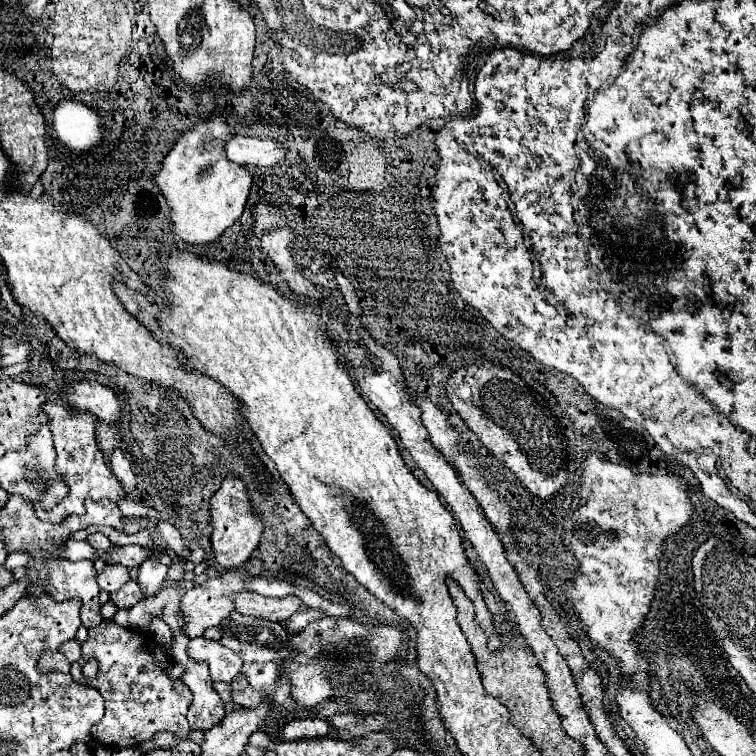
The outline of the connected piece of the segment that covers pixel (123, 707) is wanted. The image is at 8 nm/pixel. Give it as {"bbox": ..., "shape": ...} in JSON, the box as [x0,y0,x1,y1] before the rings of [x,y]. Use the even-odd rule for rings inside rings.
{"bbox":[70,620,192,746],"shape":[[[102,620],[96,628],[88,630],[88,638],[82,644],[82,658],[72,664],[70,674],[76,682],[96,688],[106,702],[104,718],[94,724],[92,736],[104,746],[136,746],[150,740],[156,732],[172,732],[186,738],[190,724],[186,712],[192,700],[190,688],[182,680],[170,680],[166,668],[170,666],[166,650],[152,640],[146,632],[134,628],[122,628],[114,620]],[[94,658],[98,672],[94,678],[82,674],[82,666]]]}

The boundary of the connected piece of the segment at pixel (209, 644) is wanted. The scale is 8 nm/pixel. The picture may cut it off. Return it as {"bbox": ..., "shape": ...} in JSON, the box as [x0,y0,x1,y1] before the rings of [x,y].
{"bbox":[188,636,242,682],"shape":[[[204,636],[188,642],[188,656],[194,662],[206,662],[214,682],[230,682],[242,668],[240,656],[214,640],[204,640]]]}

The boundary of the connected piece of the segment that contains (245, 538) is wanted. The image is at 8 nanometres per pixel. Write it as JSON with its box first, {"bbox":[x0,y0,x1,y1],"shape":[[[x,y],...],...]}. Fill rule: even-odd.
{"bbox":[210,476,264,570],"shape":[[[228,476],[222,482],[220,490],[212,496],[210,524],[212,524],[212,536],[210,536],[212,550],[214,550],[214,556],[222,568],[230,570],[230,568],[242,566],[250,558],[250,554],[256,550],[256,546],[262,538],[264,526],[262,526],[262,520],[256,514],[252,514],[246,484],[242,480],[238,480],[238,476]]]}

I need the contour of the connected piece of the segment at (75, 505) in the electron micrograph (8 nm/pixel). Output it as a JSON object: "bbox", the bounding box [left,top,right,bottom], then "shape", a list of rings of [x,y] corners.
{"bbox":[30,400,126,524],"shape":[[[60,400],[56,402],[46,402],[44,404],[44,414],[48,416],[48,426],[54,438],[54,448],[56,448],[56,472],[62,476],[62,480],[69,488],[66,498],[62,498],[52,510],[44,510],[38,502],[30,502],[34,508],[34,514],[42,520],[42,522],[52,522],[52,524],[60,524],[64,518],[72,514],[82,515],[85,512],[84,501],[86,498],[108,498],[114,500],[116,504],[126,496],[122,484],[116,480],[116,476],[108,470],[104,456],[96,444],[96,436],[94,436],[94,416],[90,414],[74,414],[66,408],[66,404],[62,404]]]}

